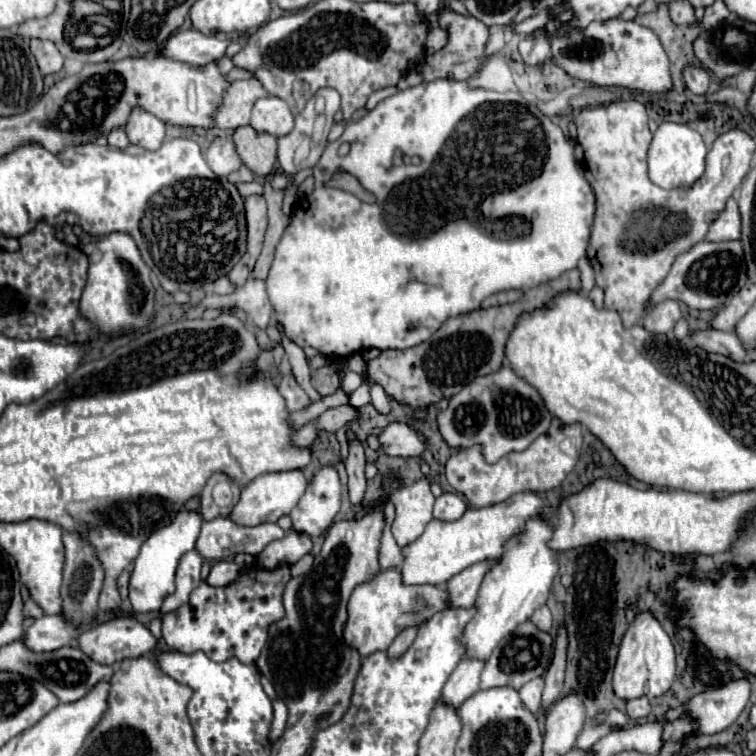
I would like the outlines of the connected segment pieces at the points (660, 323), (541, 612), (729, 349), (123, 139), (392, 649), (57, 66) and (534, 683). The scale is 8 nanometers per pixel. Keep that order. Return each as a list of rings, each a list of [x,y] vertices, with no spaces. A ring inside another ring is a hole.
[[[662,301],[646,313],[642,327],[650,333],[664,335],[664,333],[670,333],[674,329],[674,325],[680,317],[682,315],[680,315],[680,307],[676,301]]]
[[[546,605],[540,607],[540,609],[532,615],[532,621],[534,621],[542,631],[550,631],[550,627],[552,627],[552,615],[550,615],[548,607],[546,607]]]
[[[706,329],[706,331],[696,331],[692,335],[692,341],[706,349],[708,353],[720,353],[724,357],[730,357],[738,363],[746,361],[746,349],[742,341],[734,333],[726,331],[716,331],[716,329]]]
[[[116,127],[116,129],[112,129],[110,135],[108,135],[108,143],[114,145],[114,147],[126,147],[130,141],[128,141],[128,137],[126,137],[126,131],[120,129],[120,127]]]
[[[406,627],[406,629],[402,629],[402,631],[396,635],[396,639],[392,641],[392,645],[388,647],[388,655],[402,655],[402,653],[412,645],[412,639],[416,637],[416,633],[418,633],[416,627]]]
[[[32,39],[30,41],[30,49],[32,49],[32,55],[36,57],[38,61],[38,67],[44,75],[50,75],[50,73],[58,73],[64,65],[64,57],[62,53],[56,49],[56,45],[52,41],[42,41],[42,39]]]
[[[536,677],[536,679],[528,681],[528,683],[520,689],[520,697],[522,697],[524,705],[526,705],[532,713],[538,713],[538,711],[540,711],[542,689],[544,689],[544,679],[542,679],[542,677]]]

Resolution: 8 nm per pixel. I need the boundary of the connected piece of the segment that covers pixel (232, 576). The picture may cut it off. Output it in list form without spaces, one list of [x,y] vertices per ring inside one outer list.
[[[218,561],[212,565],[206,583],[214,587],[222,587],[236,581],[238,575],[240,575],[240,567],[234,561]]]

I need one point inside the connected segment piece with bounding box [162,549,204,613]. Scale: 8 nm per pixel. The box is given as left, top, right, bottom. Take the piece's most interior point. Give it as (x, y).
(188, 575)

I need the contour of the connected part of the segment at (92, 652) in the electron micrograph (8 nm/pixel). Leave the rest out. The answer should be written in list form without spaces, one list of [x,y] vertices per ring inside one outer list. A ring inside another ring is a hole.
[[[112,619],[112,623],[104,623],[104,627],[92,627],[92,631],[84,631],[78,635],[76,647],[80,647],[92,661],[114,667],[122,659],[140,657],[156,647],[154,635],[132,619]]]

